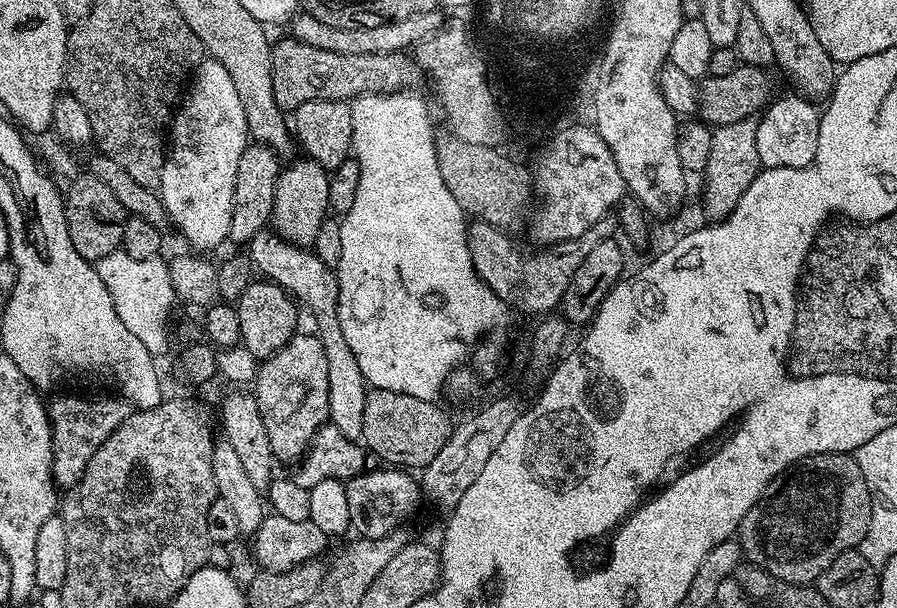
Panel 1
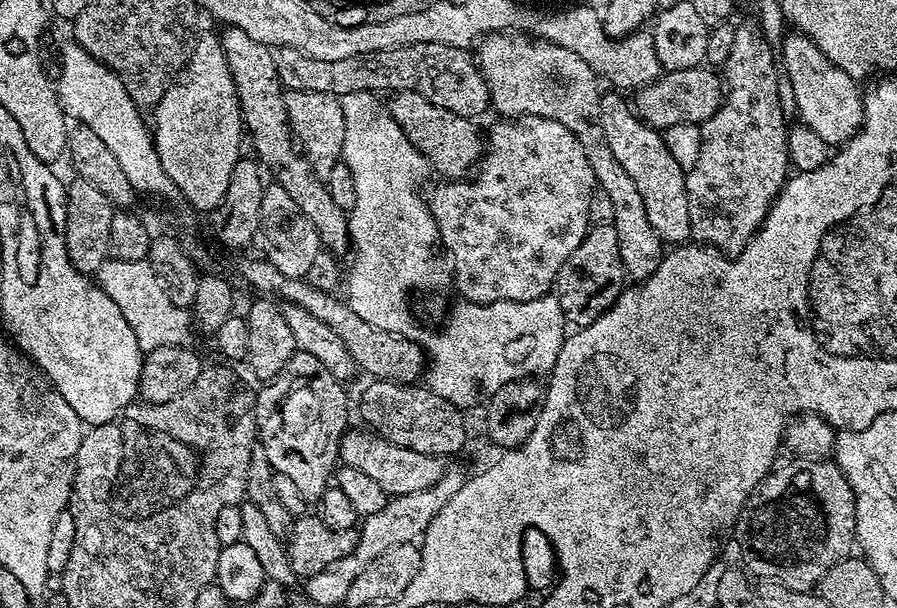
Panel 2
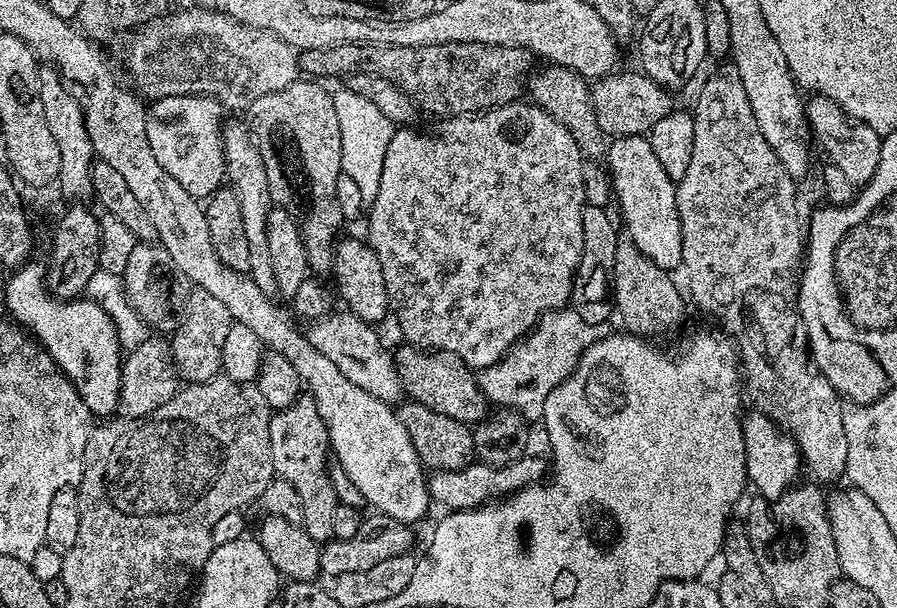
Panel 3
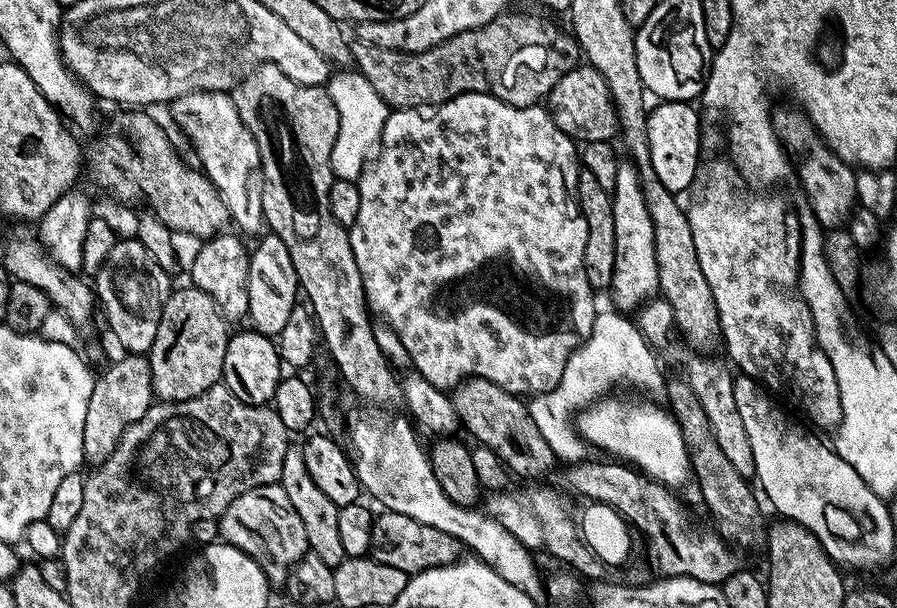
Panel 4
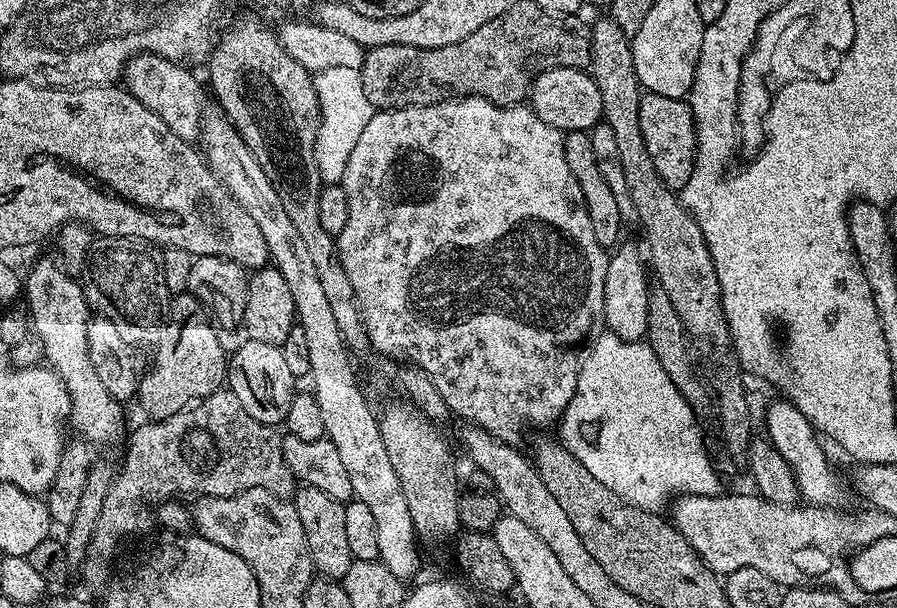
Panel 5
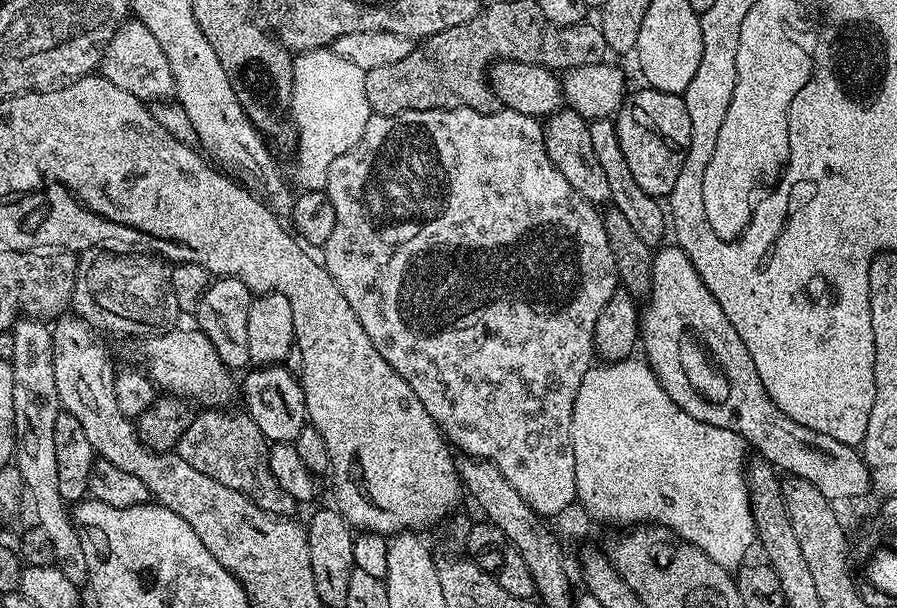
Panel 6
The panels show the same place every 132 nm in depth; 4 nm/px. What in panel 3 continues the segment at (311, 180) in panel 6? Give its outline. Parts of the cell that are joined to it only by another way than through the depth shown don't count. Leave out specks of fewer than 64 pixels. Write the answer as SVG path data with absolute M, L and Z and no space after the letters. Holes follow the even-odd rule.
M343 86L337 88L332 92L332 101L334 111L338 113L338 126L342 129L342 172L358 185L365 205L370 206L382 182L382 162L386 158L386 146L390 146L394 125L374 102L362 98L362 94L354 94L354 90Z

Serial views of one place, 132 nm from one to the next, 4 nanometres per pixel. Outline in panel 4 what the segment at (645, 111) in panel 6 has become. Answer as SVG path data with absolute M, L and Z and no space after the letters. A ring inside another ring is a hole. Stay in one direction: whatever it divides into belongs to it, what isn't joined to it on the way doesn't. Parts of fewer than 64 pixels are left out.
M665 100L657 103L647 113L648 125L646 134L650 142L650 162L654 166L654 174L658 174L658 182L673 190L691 189L700 171L700 116L692 109L691 103L682 100Z

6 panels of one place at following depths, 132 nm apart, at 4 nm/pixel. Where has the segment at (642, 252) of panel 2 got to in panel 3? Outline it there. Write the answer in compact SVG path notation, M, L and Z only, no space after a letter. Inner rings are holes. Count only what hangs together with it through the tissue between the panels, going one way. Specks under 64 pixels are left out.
M544 67L548 68L542 69L540 73L537 71L527 81L526 92L527 95L532 95L529 96L531 103L541 108L546 114L553 116L562 126L566 126L570 138L574 138L574 142L585 157L603 157L606 152L606 137L602 126L598 126L596 111L592 105L592 89L589 81L569 68ZM617 239L612 271L614 312L631 335L641 338L668 336L683 326L685 297L682 292L680 297L675 282L668 276L671 275L665 269L654 266L654 262L646 258L632 240Z

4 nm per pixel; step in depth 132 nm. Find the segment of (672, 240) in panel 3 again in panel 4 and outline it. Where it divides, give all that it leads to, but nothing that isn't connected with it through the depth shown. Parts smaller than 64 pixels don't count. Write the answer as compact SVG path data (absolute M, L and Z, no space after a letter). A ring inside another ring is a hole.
M617 163L616 178L610 191L614 206L614 278L610 295L619 311L632 314L643 308L660 290L654 222L646 206L644 188L640 184L640 169L635 164Z

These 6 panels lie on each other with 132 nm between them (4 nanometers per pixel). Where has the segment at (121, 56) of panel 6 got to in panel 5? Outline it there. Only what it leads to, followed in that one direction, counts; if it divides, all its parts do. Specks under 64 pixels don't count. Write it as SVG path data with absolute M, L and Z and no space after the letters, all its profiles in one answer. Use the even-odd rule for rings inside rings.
M144 52L128 61L122 80L128 92L138 98L147 109L154 110L166 122L166 126L170 126L170 130L178 134L178 138L196 142L202 131L208 94L205 85L202 82L201 85L191 72L193 71L183 63Z

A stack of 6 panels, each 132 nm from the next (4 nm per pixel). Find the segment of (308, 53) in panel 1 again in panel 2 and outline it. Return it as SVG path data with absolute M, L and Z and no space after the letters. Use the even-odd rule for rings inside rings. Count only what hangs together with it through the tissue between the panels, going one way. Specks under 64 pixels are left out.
M415 44L338 62L322 62L293 48L281 48L275 58L281 84L294 92L329 92L337 98L355 92L380 94L383 88L388 94L417 92L422 98L430 98L434 106L442 106L442 110L454 110L454 114L469 118L477 118L490 108L488 87L479 63L471 51L454 46Z

